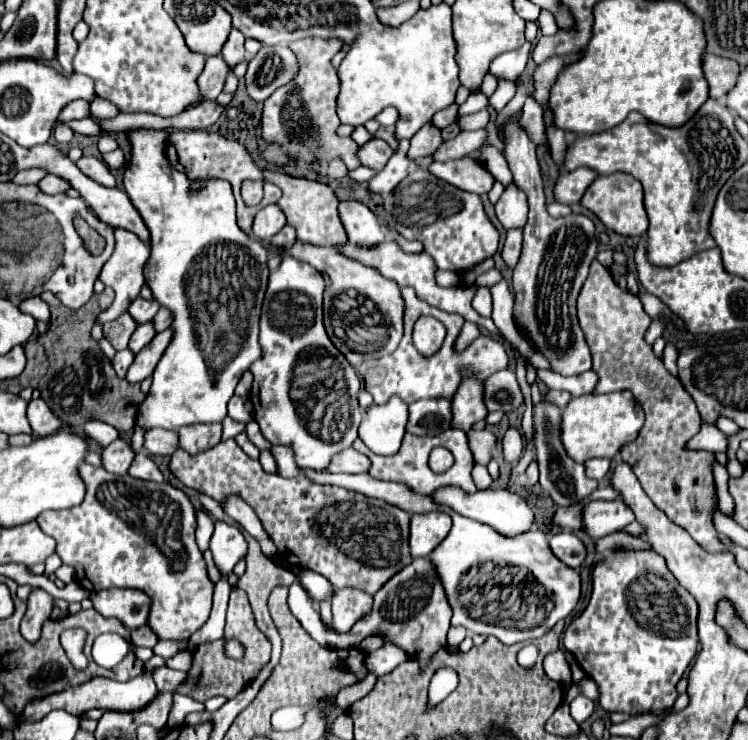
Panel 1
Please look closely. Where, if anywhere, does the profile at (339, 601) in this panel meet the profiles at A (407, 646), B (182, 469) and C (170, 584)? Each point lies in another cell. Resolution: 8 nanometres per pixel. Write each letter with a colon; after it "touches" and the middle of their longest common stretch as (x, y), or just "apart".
A: touches (355, 621)
B: touches (355, 588)
C: apart

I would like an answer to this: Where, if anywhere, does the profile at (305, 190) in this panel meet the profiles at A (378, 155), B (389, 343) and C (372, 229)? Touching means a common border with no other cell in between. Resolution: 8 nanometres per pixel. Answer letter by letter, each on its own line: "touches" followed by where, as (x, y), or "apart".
A: apart
B: touches (315, 244)
C: touches (341, 221)

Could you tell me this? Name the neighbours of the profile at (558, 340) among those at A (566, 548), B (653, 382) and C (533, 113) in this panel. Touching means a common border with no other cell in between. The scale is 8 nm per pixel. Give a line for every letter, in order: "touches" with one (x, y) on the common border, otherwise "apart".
A: apart
B: touches (579, 321)
C: touches (527, 133)

